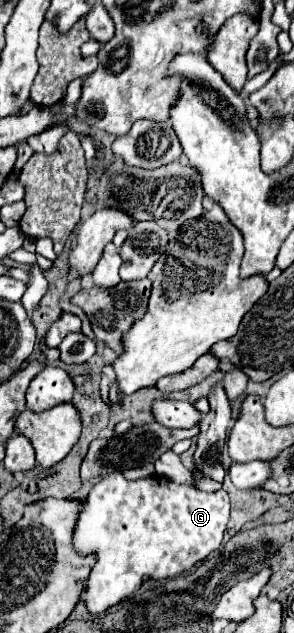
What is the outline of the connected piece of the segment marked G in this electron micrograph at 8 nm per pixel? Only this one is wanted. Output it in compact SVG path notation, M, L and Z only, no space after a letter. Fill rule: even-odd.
M120 472L104 476L86 498L74 530L74 548L80 554L94 550L98 554L98 564L82 592L88 610L104 614L136 592L144 580L164 580L188 572L222 544L228 518L230 500L224 490L206 494L162 476L132 482Z

